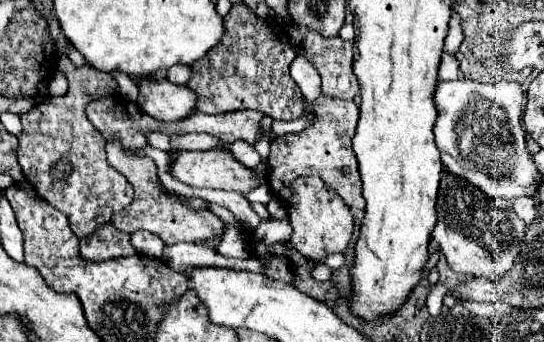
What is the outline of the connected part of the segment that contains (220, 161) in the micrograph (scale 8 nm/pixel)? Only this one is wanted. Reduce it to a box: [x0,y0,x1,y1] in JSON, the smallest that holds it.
[173,145,267,195]

